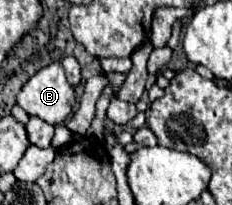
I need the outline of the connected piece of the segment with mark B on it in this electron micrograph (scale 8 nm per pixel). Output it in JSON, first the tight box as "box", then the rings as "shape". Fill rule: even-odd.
{"box":[17,63,75,125],"shape":[[[51,63],[23,85],[17,95],[17,105],[49,125],[61,125],[73,113],[75,91],[67,83],[63,67]]]}

